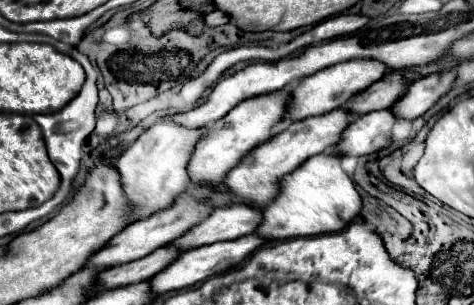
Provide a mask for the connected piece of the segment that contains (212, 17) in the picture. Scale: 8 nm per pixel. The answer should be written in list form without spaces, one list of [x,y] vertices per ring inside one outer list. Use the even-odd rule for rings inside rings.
[[[213,10],[211,14],[207,14],[205,16],[205,24],[207,26],[223,26],[223,24],[227,24],[231,18],[225,14],[225,12],[221,12],[221,10]]]

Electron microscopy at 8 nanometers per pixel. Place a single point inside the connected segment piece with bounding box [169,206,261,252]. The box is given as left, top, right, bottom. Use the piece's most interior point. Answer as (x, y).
(228, 222)

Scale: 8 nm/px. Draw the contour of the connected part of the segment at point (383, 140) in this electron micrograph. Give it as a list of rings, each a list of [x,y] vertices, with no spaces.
[[[379,110],[373,114],[363,114],[355,122],[351,122],[339,136],[335,144],[337,156],[365,156],[379,152],[381,148],[391,144],[391,126],[395,124],[395,116],[389,110]]]

